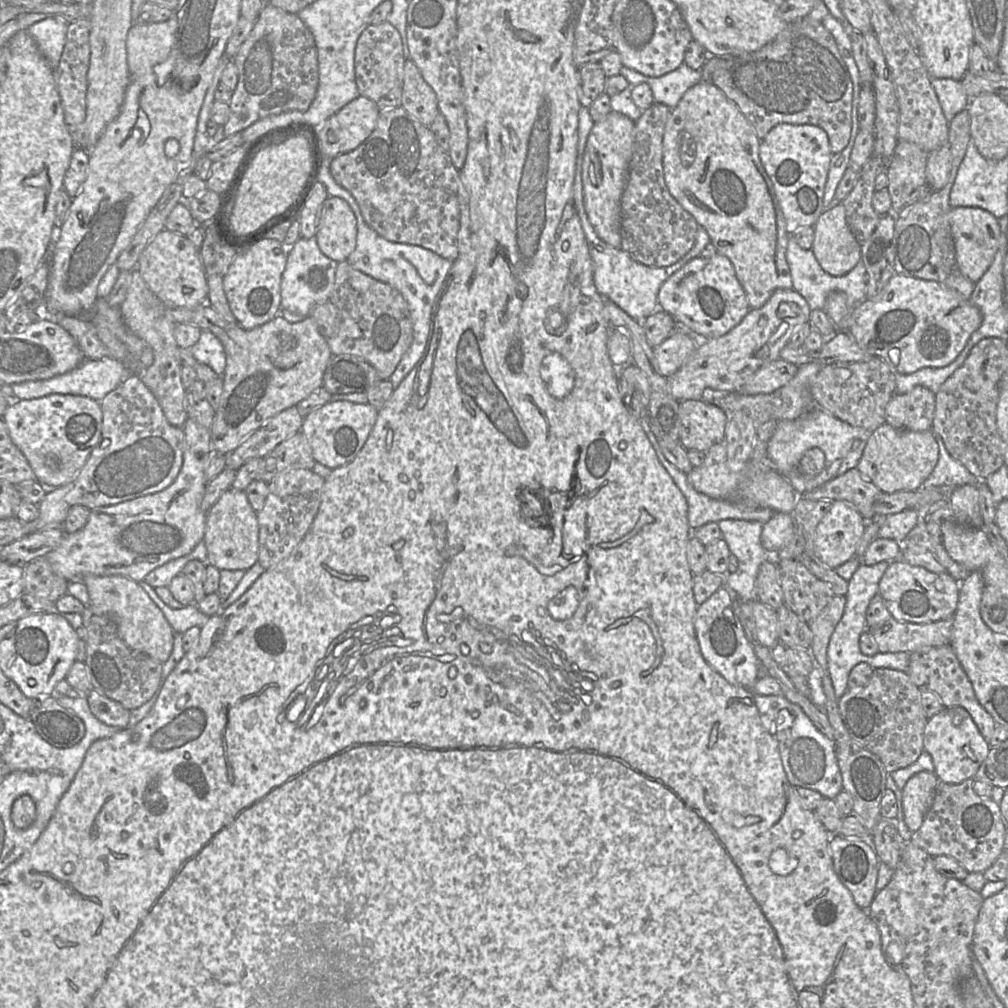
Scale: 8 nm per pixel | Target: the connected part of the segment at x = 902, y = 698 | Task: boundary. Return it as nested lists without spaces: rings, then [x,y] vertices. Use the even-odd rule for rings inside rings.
[[[890,668],[873,669],[865,686],[848,688],[838,699],[838,709],[851,739],[862,748],[876,755],[887,773],[911,765],[924,750],[923,733],[928,718],[921,704],[920,689],[912,683],[906,672]]]

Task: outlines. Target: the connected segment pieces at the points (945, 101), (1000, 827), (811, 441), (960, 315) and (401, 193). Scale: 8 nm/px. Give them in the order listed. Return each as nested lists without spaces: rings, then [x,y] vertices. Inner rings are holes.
[[[931,78],[931,85],[948,121],[959,112],[967,109],[969,97],[959,80]]]
[[[969,778],[958,784],[940,781],[922,825],[911,837],[912,843],[932,857],[950,856],[969,873],[984,872],[1001,855],[1006,829],[999,804],[977,795],[973,790],[974,780]]]
[[[817,408],[795,419],[779,420],[772,436],[767,442],[766,458],[761,460],[761,464],[777,471],[803,495],[836,478],[847,470],[855,468],[871,433],[872,431],[852,426]],[[812,448],[818,448],[824,453],[824,465],[822,470],[816,475],[802,475],[797,470],[798,463],[804,453]]]
[[[895,274],[879,294],[854,307],[847,332],[869,356],[882,359],[895,373],[910,374],[924,367],[952,363],[981,323],[981,312],[969,299],[960,298],[936,281]]]
[[[400,106],[380,111],[376,127],[369,137],[354,150],[332,158],[330,161],[330,172],[335,181],[352,194],[360,207],[360,211],[366,223],[379,235],[392,242],[422,246],[435,252],[443,258],[452,261],[456,260],[459,254],[458,232],[460,228],[460,170],[453,165],[448,151],[440,147],[432,130],[428,126],[419,122],[403,107]]]

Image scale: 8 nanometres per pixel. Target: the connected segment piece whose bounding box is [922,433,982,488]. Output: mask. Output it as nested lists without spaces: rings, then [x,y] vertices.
[[[933,433],[939,448],[938,460],[930,475],[922,483],[923,487],[955,488],[969,484],[977,487],[981,479],[971,474],[947,451],[941,437]]]

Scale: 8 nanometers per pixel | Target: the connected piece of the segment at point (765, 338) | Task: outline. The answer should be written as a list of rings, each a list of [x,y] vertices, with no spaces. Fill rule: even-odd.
[[[777,289],[776,291],[773,292],[769,300],[762,307],[756,309],[750,309],[749,312],[745,315],[745,317],[741,320],[741,322],[738,325],[736,325],[733,329],[731,329],[729,332],[719,337],[713,337],[701,340],[697,345],[695,351],[693,352],[693,354],[684,362],[684,364],[673,375],[666,378],[670,393],[672,394],[673,398],[675,398],[677,401],[680,402],[690,399],[701,399],[706,389],[712,389],[716,391],[734,391],[735,389],[742,386],[747,380],[749,380],[756,373],[756,371],[759,370],[763,365],[780,357],[780,351],[787,344],[794,329],[799,327],[803,323],[808,322],[810,313],[811,309],[807,301],[804,299],[804,297],[801,294],[799,294],[793,289]],[[782,302],[796,303],[797,306],[799,307],[799,313],[794,317],[779,317],[777,311],[780,303]]]

